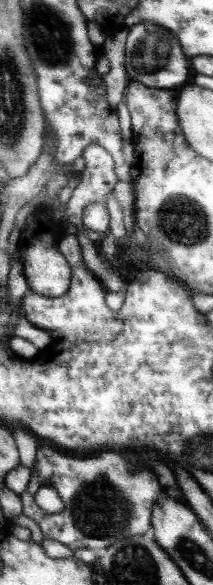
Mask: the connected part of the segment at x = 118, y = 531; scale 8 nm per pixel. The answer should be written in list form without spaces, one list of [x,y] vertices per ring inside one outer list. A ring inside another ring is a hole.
[[[40,441],[32,478],[26,491],[19,495],[23,513],[40,526],[44,539],[58,540],[73,551],[89,548],[98,553],[118,540],[143,535],[148,530],[152,523],[153,508],[162,493],[156,473],[140,471],[132,474],[128,470],[128,462],[120,454],[120,448],[89,457],[72,456],[63,450],[60,452],[58,448],[50,442]],[[42,486],[54,488],[58,492],[64,502],[62,512],[48,514],[38,508],[34,496]]]

